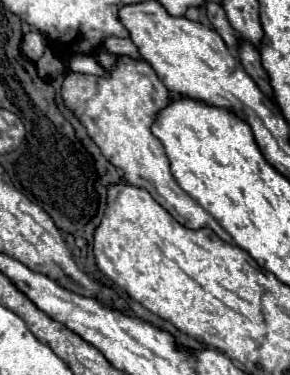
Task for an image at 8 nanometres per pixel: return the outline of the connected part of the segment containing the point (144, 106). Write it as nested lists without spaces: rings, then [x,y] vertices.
[[[120,57],[118,69],[110,71],[110,79],[68,73],[62,85],[62,99],[68,109],[76,113],[90,137],[96,141],[104,157],[124,173],[128,185],[148,191],[154,201],[158,201],[180,225],[186,229],[212,229],[220,239],[232,241],[232,237],[216,223],[216,219],[206,213],[170,173],[170,163],[166,159],[162,143],[152,135],[150,127],[158,113],[170,103],[170,93],[158,79],[154,69],[146,61],[134,61]]]

